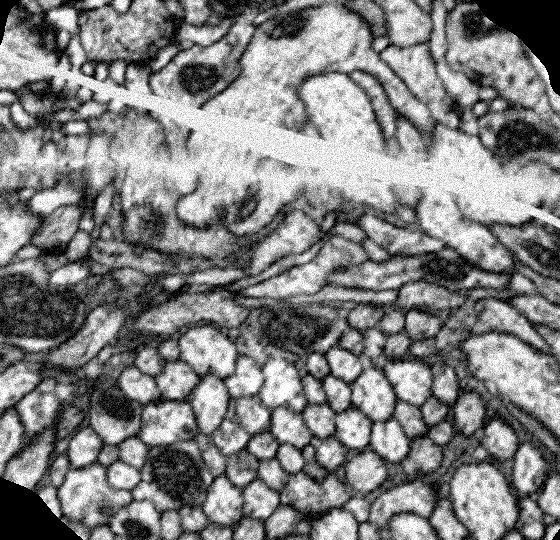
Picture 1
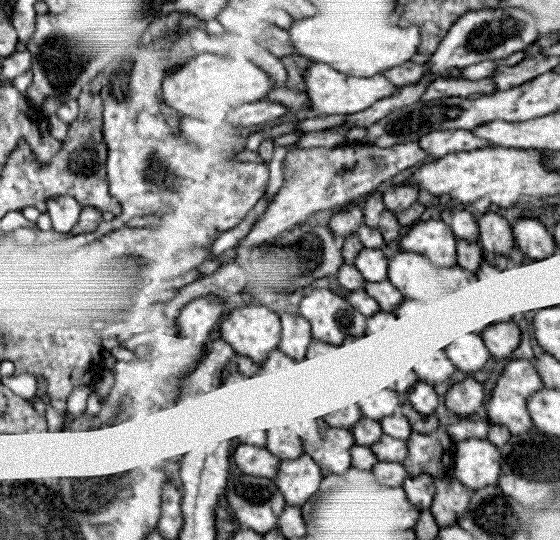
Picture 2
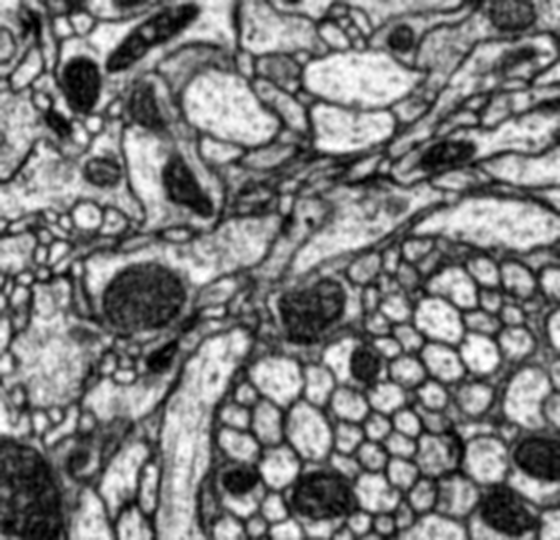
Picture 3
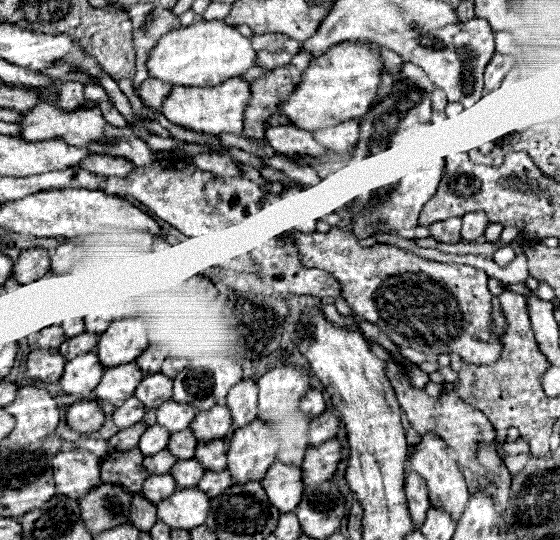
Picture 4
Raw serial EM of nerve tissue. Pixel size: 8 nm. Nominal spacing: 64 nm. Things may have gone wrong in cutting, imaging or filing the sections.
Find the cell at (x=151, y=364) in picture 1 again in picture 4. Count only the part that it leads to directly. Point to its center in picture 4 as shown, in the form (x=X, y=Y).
(x=327, y=426)

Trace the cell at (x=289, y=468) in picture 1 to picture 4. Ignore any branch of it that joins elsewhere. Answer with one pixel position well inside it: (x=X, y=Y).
(x=155, y=439)

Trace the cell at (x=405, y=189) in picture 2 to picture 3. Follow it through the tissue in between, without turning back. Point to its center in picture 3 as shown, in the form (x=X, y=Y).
(x=413, y=249)

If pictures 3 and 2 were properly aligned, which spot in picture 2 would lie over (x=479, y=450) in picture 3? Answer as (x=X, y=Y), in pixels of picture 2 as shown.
(x=474, y=455)

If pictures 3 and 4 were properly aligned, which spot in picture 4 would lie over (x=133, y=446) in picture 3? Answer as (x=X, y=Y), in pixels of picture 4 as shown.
(x=433, y=464)

